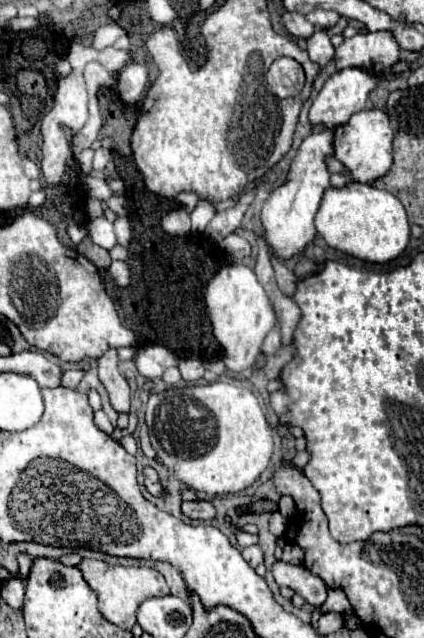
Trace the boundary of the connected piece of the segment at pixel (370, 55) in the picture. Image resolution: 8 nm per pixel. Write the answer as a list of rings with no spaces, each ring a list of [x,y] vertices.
[[[391,30],[357,34],[345,38],[345,42],[335,50],[337,70],[361,68],[383,80],[393,80],[397,74],[393,66],[401,60],[401,46]]]

